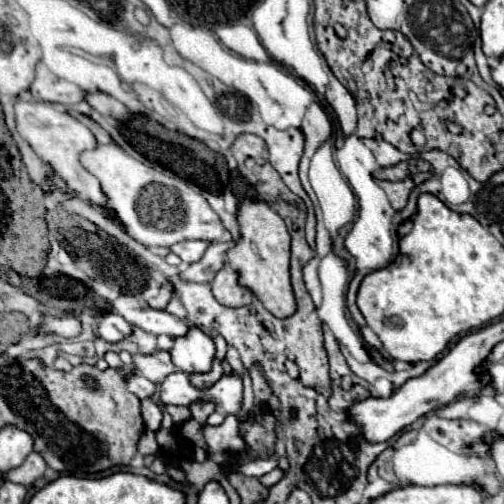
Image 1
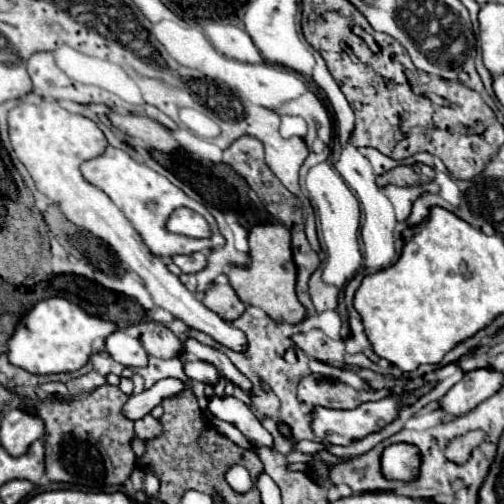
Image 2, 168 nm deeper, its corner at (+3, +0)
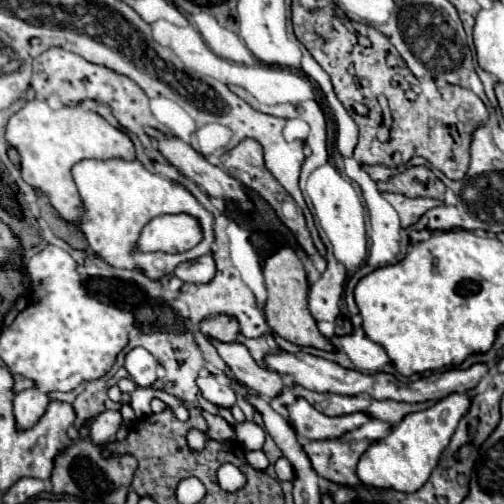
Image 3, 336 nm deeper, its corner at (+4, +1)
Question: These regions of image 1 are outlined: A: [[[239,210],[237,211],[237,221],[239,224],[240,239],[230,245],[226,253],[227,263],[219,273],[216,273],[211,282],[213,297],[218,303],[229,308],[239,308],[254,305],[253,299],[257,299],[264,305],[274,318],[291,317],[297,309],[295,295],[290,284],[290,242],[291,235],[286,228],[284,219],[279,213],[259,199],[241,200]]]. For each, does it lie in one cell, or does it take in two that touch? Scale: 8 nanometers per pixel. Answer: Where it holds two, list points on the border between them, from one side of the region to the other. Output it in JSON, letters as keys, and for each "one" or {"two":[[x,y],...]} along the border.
{"A":{"two":[[225,265],[236,273],[237,281],[255,296]]}}

